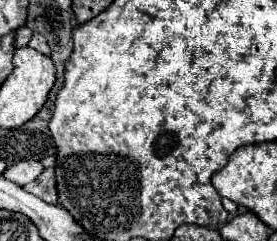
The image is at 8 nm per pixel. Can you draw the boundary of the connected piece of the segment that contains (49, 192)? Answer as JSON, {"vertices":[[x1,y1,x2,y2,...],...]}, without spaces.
{"vertices":[[45,168,39,176,39,180,31,182,25,186,27,192,39,196,41,200,49,202,49,204,59,204,59,196,57,196,57,184,55,184,55,168]]}

